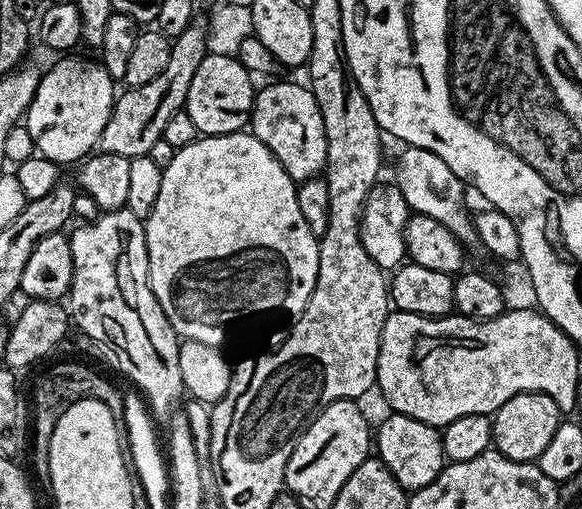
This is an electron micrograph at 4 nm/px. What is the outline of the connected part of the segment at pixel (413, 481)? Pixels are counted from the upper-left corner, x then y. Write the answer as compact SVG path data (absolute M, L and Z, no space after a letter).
M391 412L390 417L376 425L376 456L392 471L396 483L407 491L428 487L447 464L442 446L442 434L435 426L420 423L403 413Z

